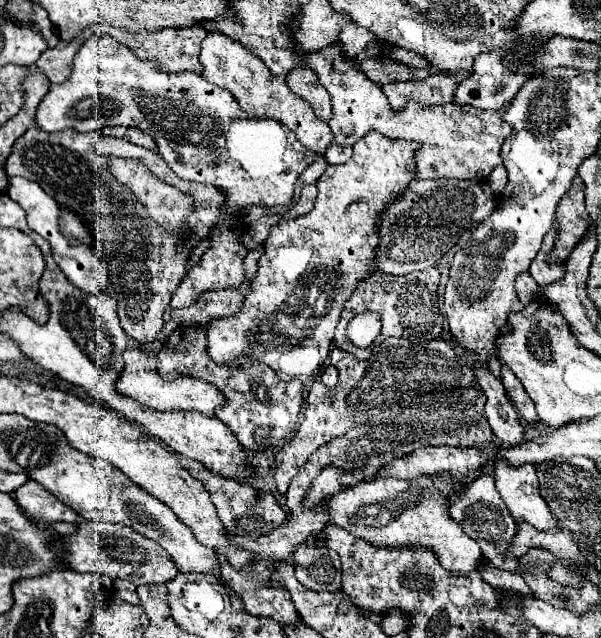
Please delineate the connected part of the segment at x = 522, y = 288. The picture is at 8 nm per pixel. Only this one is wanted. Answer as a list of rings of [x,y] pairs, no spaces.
[[[529,272],[519,274],[519,278],[517,278],[517,296],[519,296],[519,300],[523,304],[529,304],[529,302],[533,302],[537,298],[537,294],[539,294],[539,286],[529,276]]]

